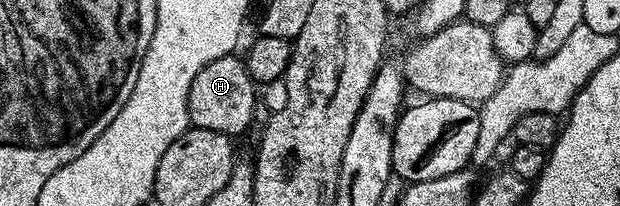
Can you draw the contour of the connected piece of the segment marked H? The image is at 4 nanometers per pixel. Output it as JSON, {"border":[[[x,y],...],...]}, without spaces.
{"border":[[[230,54],[215,58],[215,62],[207,62],[207,66],[203,66],[199,74],[195,74],[195,82],[191,82],[191,90],[187,94],[190,125],[237,138],[240,132],[248,130],[249,123],[253,120],[253,111],[257,108],[256,90],[258,91],[249,74],[249,67],[240,55],[237,57],[237,54]]]}

